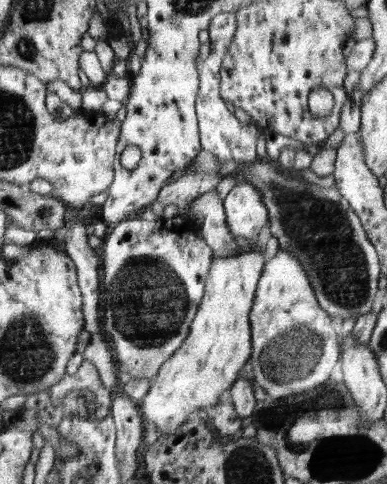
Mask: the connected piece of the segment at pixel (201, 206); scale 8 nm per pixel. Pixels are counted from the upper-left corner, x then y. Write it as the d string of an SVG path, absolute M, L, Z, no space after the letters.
M217 188L200 195L190 203L190 212L183 213L193 219L204 217L201 224L203 239L214 249L217 257L233 257L241 250L229 229L224 200Z

